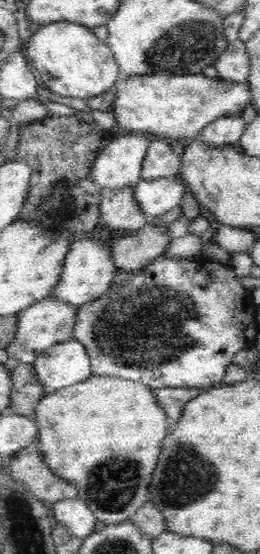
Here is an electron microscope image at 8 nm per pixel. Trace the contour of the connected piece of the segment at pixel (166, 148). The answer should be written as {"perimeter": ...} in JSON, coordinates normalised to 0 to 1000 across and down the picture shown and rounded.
{"perimeter":[[[604,245],[554,287],[550,325],[669,319],[696,312],[696,285],[669,274],[638,245]]]}

